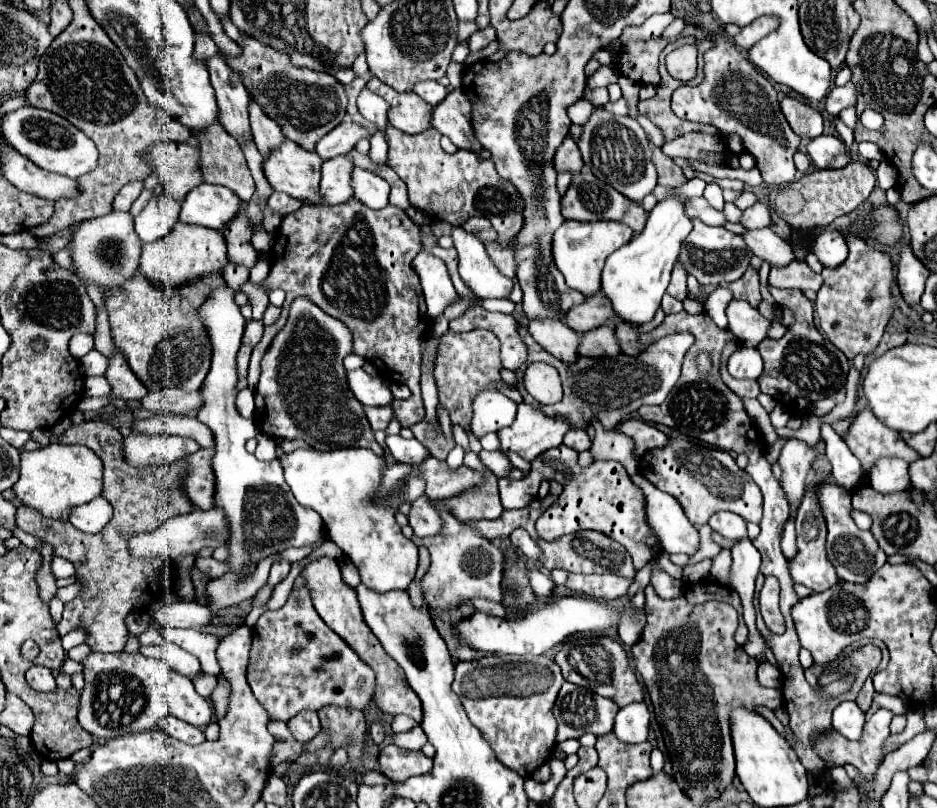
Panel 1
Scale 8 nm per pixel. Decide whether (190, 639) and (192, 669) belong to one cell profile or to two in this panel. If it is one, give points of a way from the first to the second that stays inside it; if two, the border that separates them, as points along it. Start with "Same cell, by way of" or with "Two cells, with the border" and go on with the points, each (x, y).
Two cells, with the border (164, 641), (174, 642), (175, 644), (181, 646), (181, 648), (187, 650), (187, 652), (190, 652), (191, 654), (197, 656), (201, 663), (202, 673)

